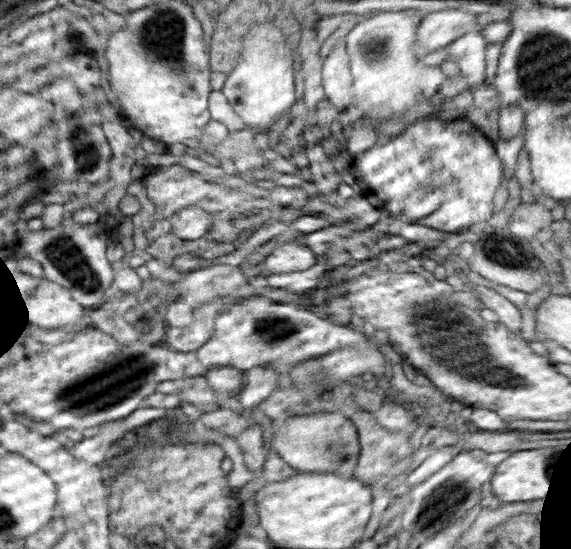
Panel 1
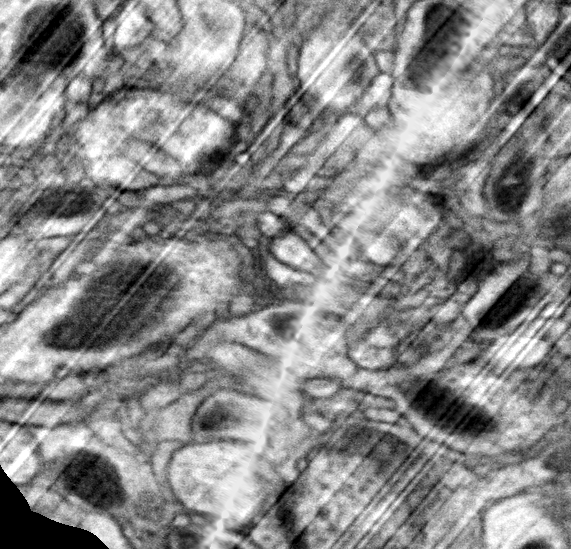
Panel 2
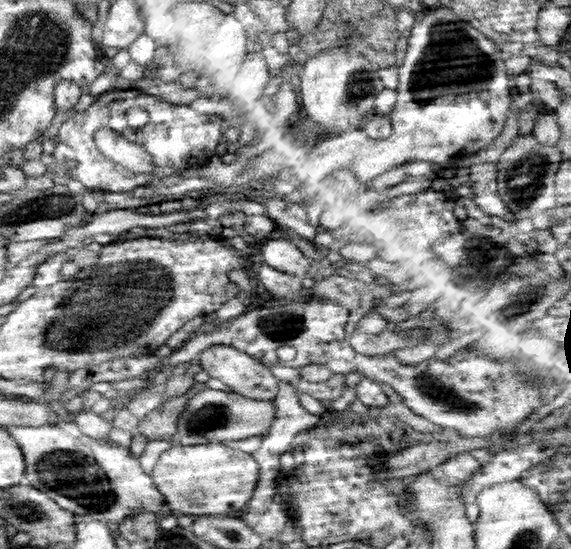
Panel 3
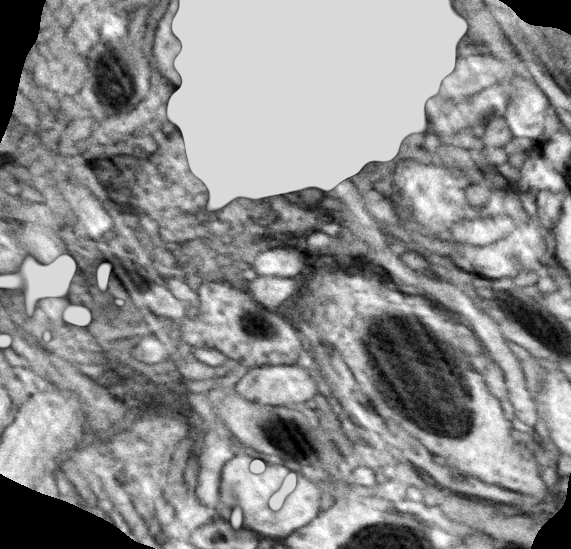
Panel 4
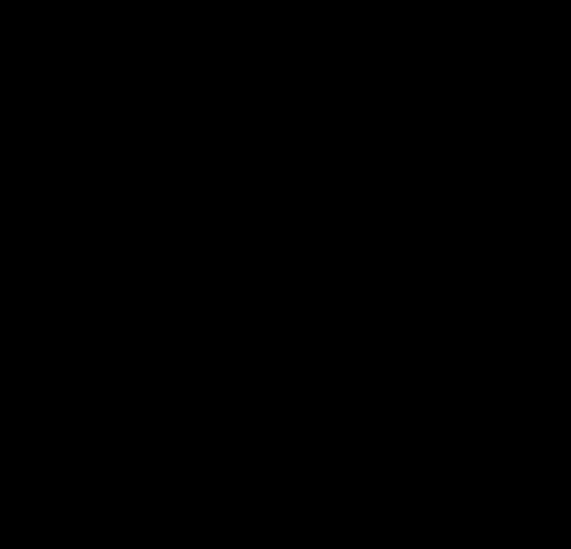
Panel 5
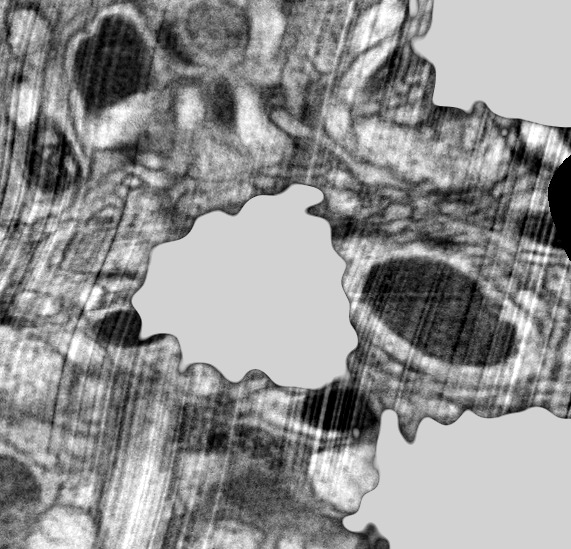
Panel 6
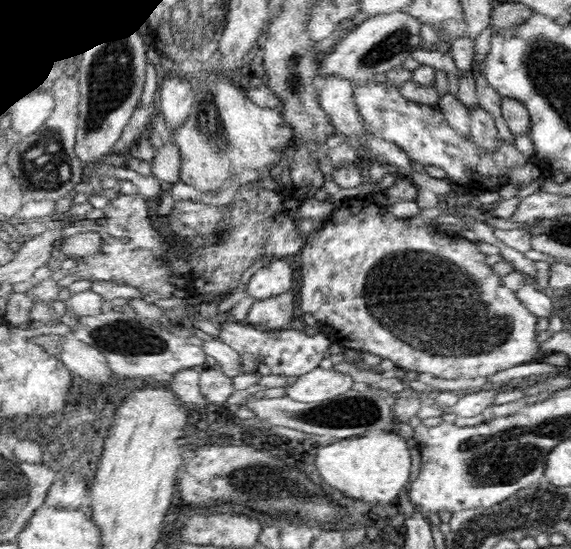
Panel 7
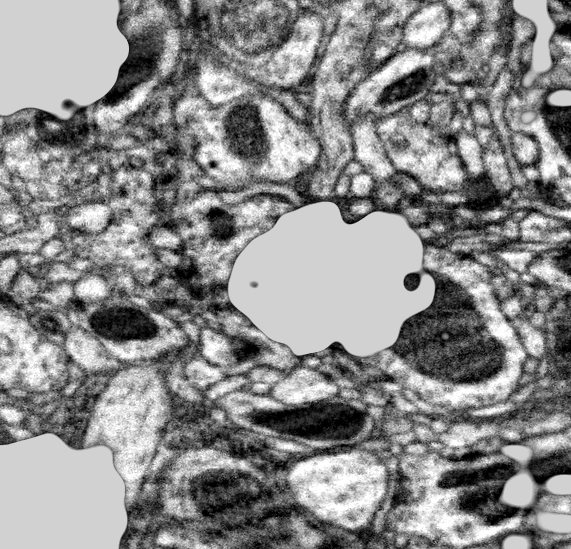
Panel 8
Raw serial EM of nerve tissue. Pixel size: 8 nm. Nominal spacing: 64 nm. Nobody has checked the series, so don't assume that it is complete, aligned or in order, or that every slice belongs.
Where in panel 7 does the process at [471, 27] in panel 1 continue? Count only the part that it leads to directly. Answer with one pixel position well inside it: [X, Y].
[386, 40]

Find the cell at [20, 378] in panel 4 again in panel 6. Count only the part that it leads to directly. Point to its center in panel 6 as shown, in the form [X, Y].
[85, 490]

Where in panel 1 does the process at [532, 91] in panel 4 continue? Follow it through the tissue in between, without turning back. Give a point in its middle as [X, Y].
[471, 50]

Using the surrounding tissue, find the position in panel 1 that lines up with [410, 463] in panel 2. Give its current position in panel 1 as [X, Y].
[130, 446]

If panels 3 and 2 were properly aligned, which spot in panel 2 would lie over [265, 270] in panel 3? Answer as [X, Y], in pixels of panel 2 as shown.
[277, 268]

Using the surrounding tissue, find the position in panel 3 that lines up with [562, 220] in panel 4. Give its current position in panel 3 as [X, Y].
[46, 107]

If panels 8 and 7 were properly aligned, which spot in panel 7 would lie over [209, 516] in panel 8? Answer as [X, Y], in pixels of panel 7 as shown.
[245, 504]

